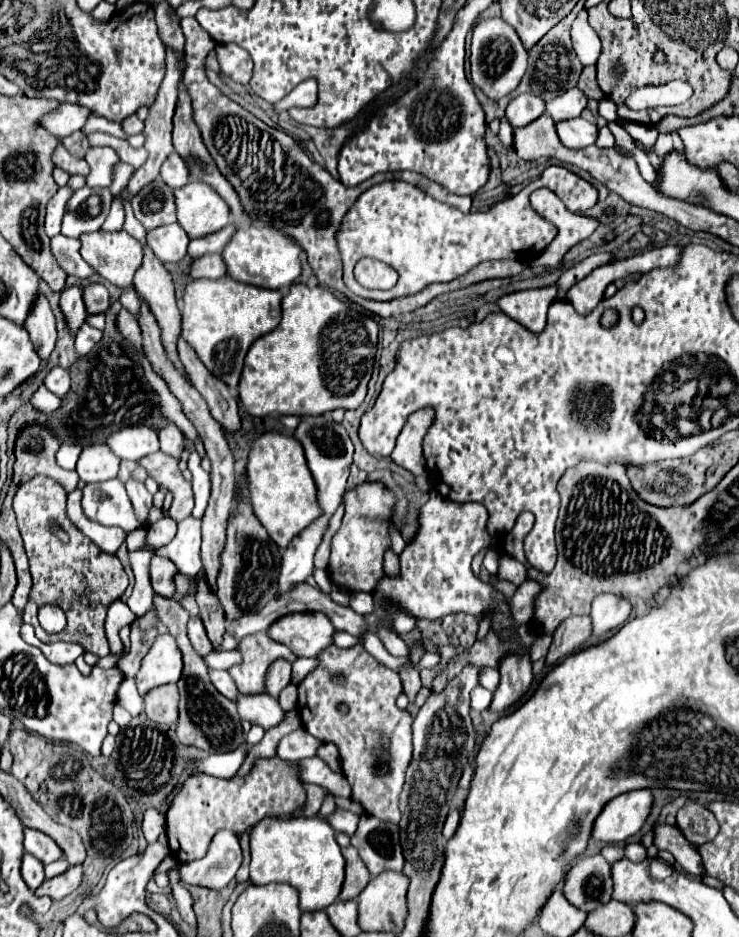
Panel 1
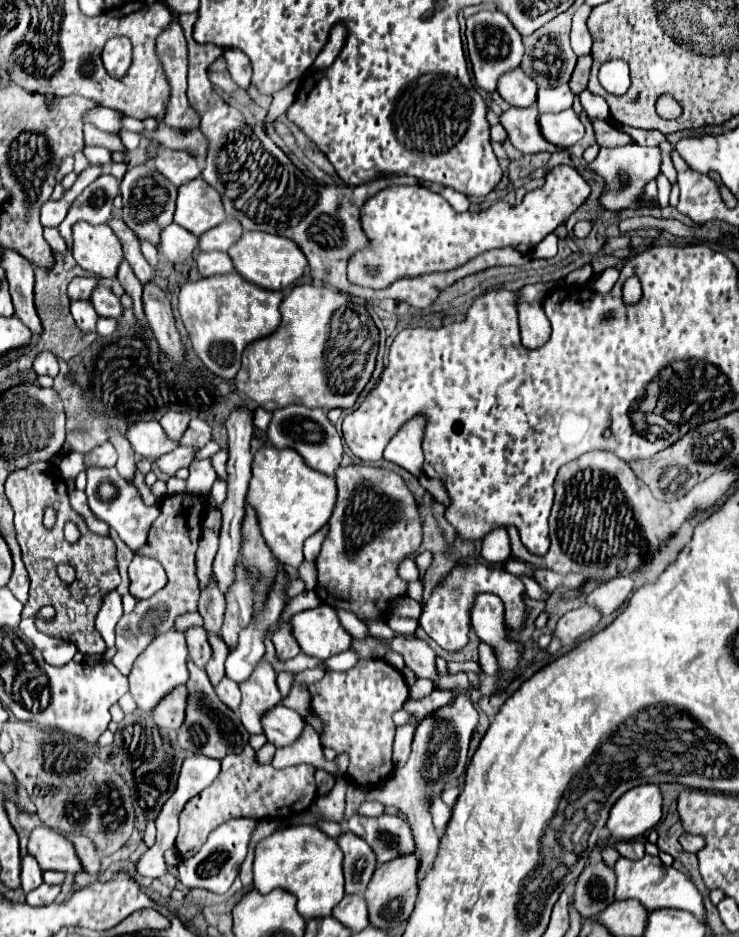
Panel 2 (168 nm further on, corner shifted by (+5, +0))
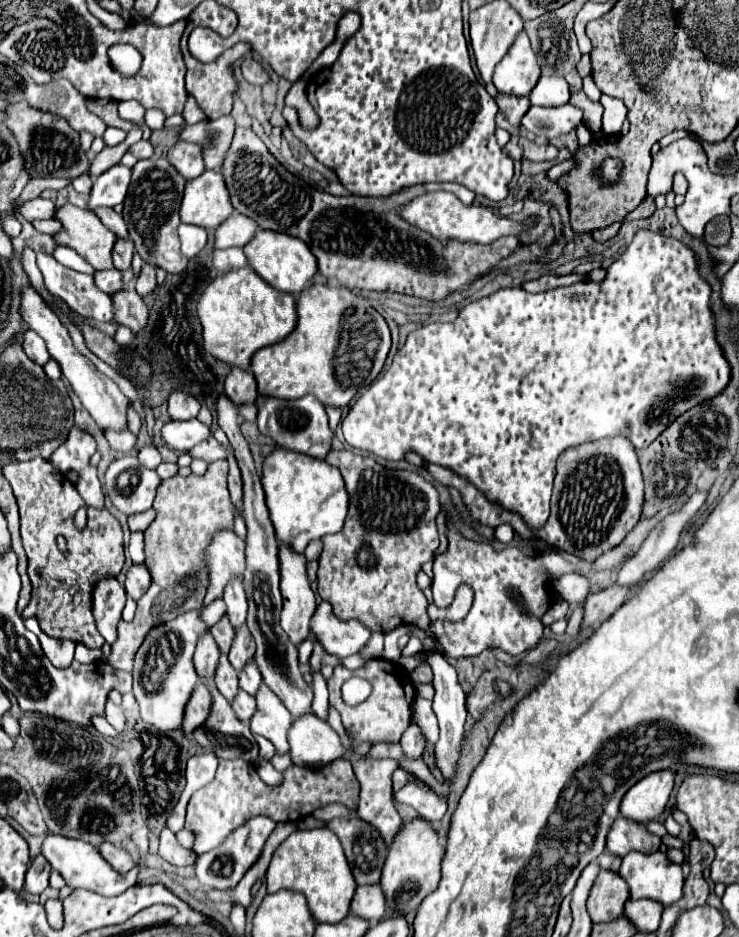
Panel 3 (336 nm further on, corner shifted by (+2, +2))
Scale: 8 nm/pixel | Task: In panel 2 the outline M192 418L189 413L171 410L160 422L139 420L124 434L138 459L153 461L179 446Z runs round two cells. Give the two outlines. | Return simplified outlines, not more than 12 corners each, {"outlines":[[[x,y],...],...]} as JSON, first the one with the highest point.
{"outlines":[[[171,410],[160,418],[168,438],[180,442],[192,418]],[[139,420],[124,434],[138,459],[179,446],[158,421]]]}

